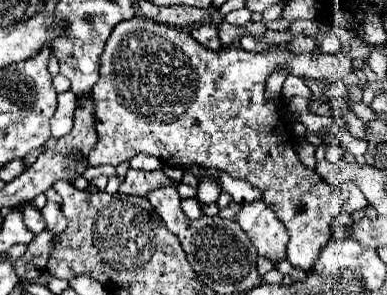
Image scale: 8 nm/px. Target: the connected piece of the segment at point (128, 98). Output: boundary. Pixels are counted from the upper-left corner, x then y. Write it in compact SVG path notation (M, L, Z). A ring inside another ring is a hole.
M133 17L129 21L121 21L111 33L101 53L101 69L99 81L95 87L85 93L85 97L93 99L95 107L95 131L97 131L97 147L89 153L89 163L97 165L119 165L129 161L137 153L147 153L157 157L171 167L185 169L189 165L201 165L211 169L223 169L233 179L245 179L253 187L261 189L263 201L271 203L277 211L277 217L283 221L289 231L287 243L287 259L291 265L311 271L311 265L317 259L317 251L331 237L331 221L341 211L359 211L367 207L365 195L353 185L343 185L333 189L317 173L305 167L295 153L295 137L291 137L289 121L279 121L279 99L273 103L265 103L265 81L267 77L281 69L289 67L291 75L305 75L311 79L327 79L339 81L353 71L351 59L347 55L331 55L321 49L309 53L291 53L287 43L281 43L271 49L271 53L249 53L239 47L209 51L199 45L187 31L155 23L145 17ZM133 29L133 51L131 39L127 31Z

